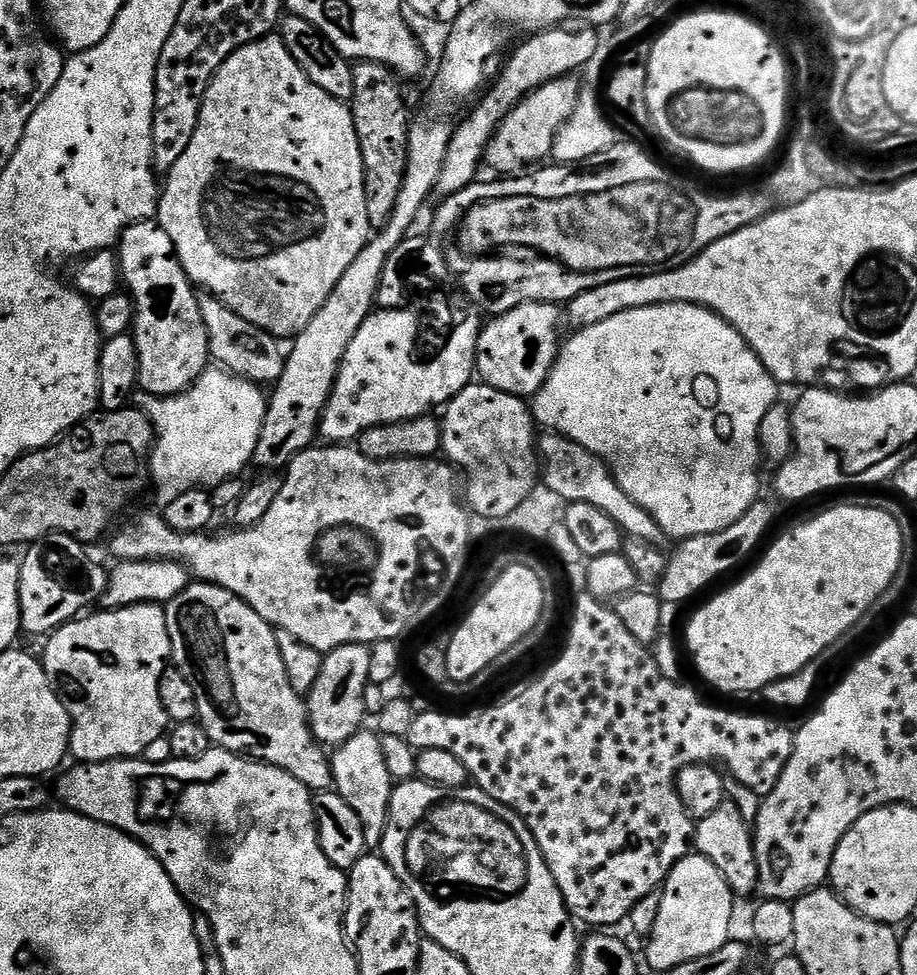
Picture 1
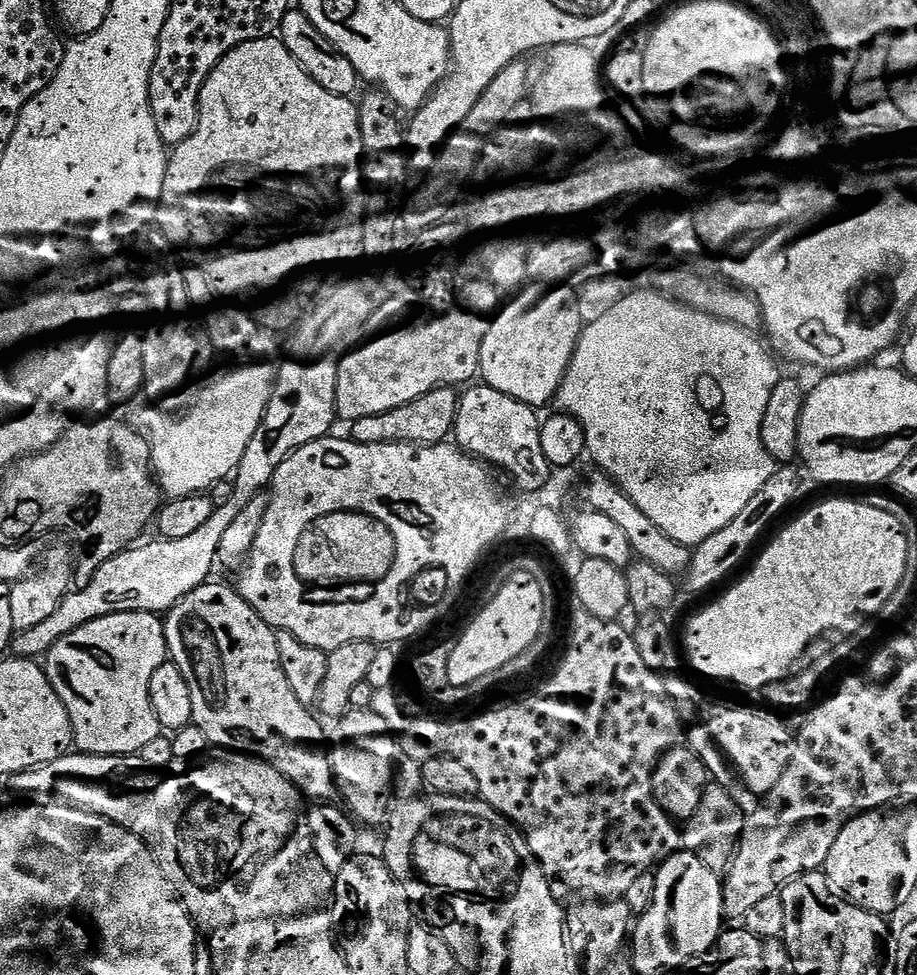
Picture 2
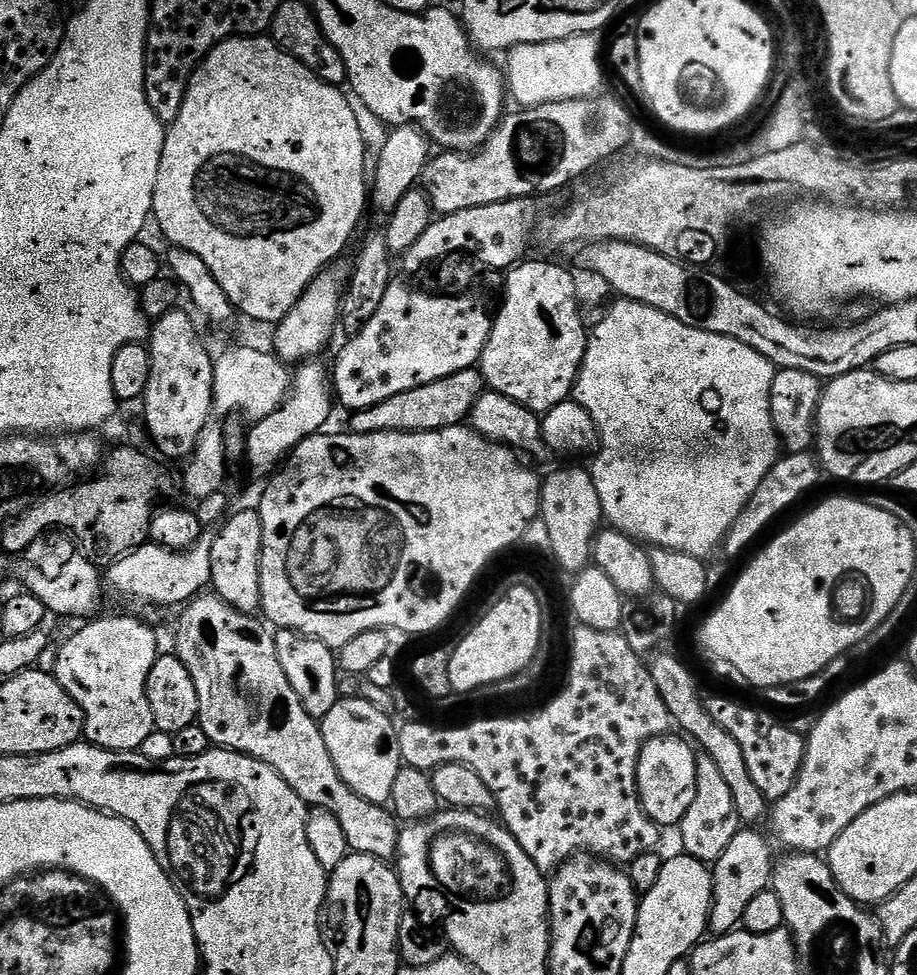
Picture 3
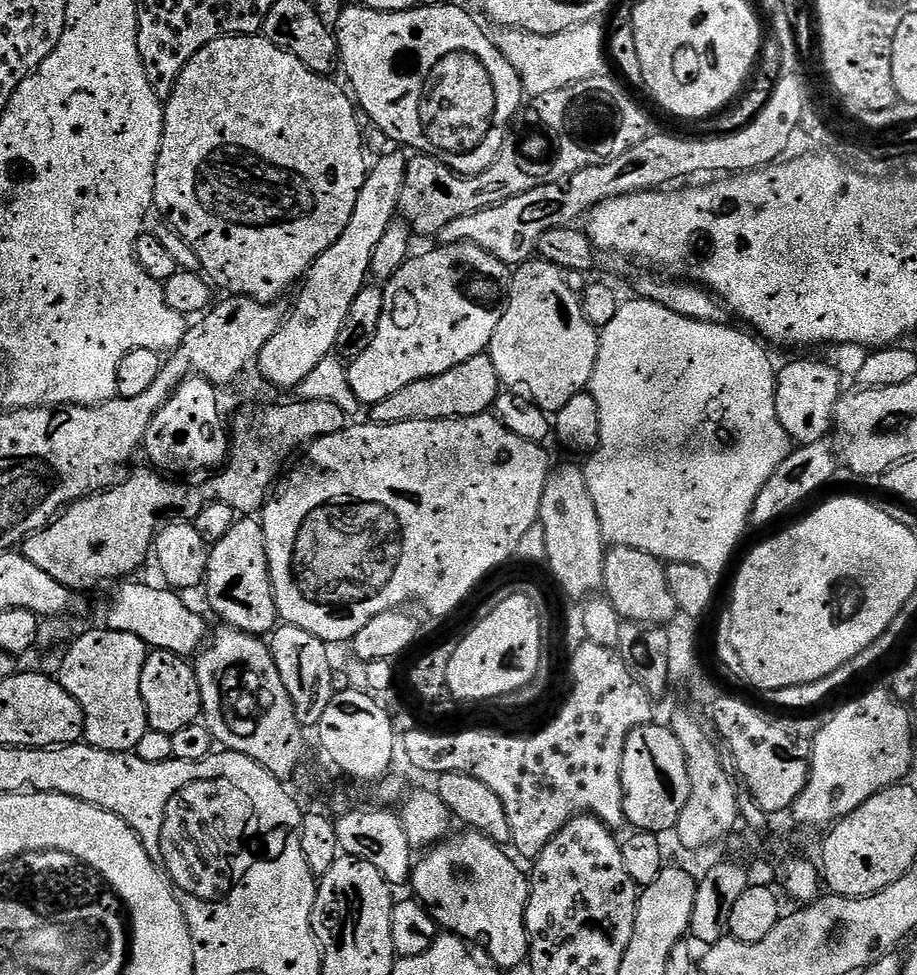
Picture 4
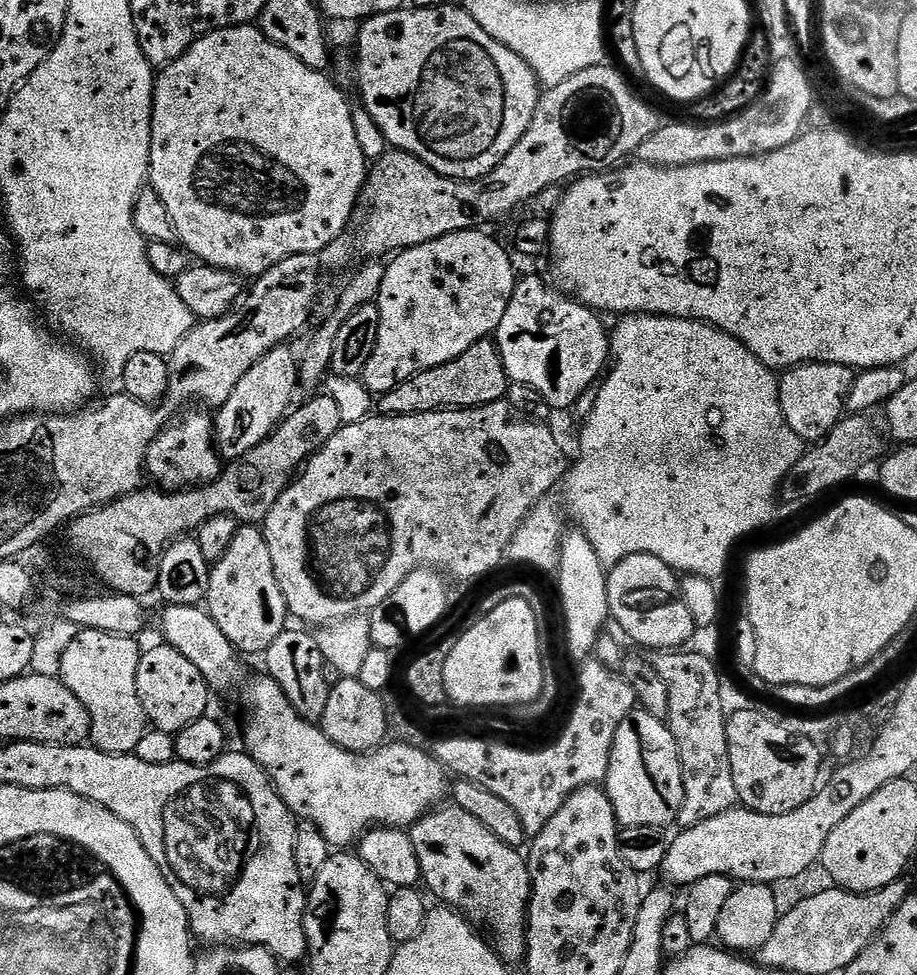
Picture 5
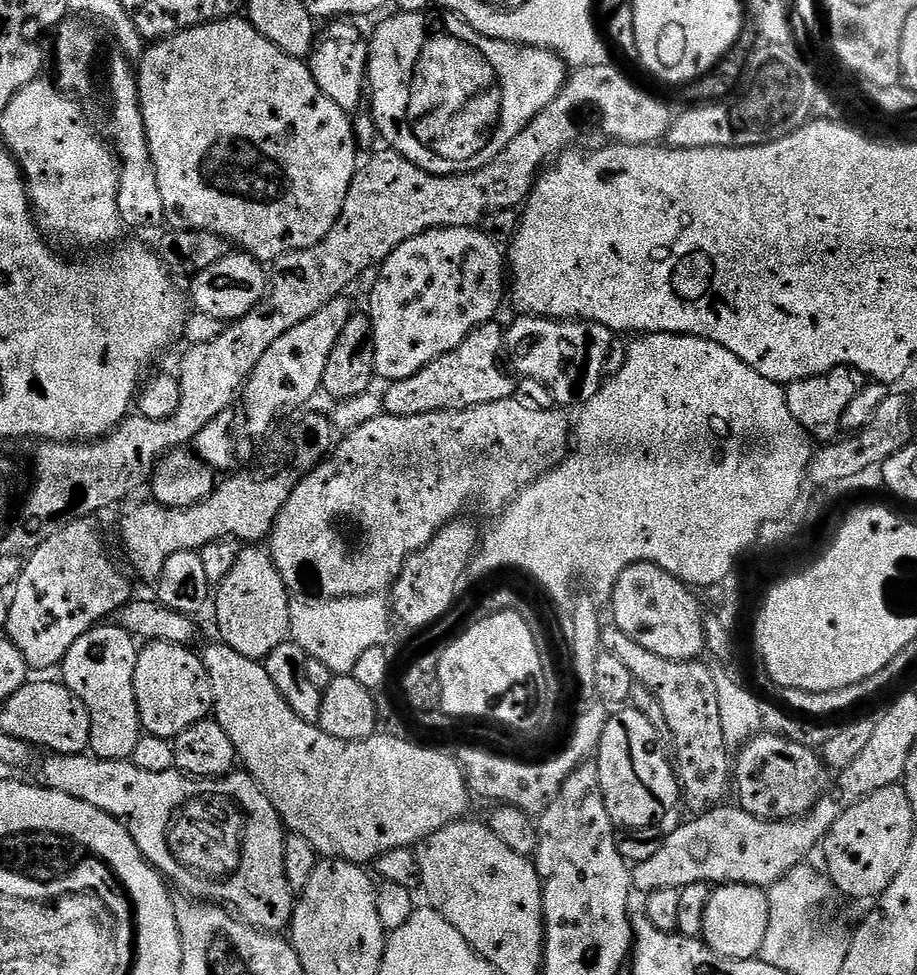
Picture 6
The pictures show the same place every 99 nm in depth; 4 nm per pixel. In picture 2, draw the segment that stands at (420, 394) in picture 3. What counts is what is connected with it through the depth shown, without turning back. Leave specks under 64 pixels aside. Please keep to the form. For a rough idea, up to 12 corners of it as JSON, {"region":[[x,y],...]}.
{"region":[[461,393],[422,398],[351,421],[359,444],[442,444]]}

